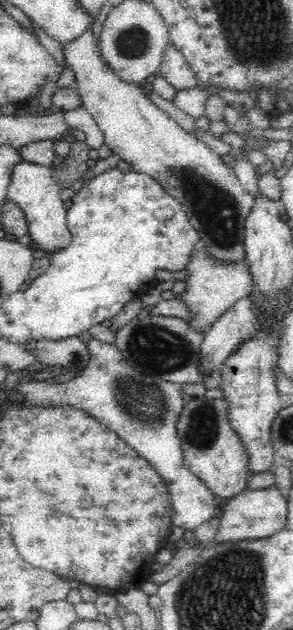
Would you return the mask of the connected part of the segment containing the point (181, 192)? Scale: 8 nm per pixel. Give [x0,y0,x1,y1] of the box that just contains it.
[62,25,252,262]

